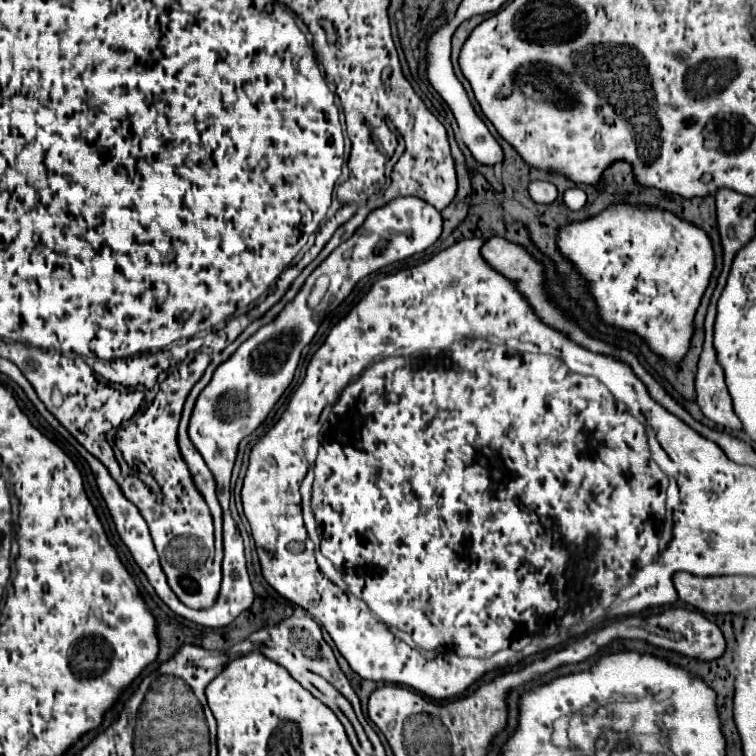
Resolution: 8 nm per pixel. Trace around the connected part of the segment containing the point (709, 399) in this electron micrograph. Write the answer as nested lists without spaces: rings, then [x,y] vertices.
[[[706,327],[704,351],[698,363],[696,403],[702,409],[702,413],[716,425],[738,431],[742,429],[742,423],[732,409],[732,397],[724,383],[724,371],[716,359],[716,349],[712,345],[712,327]]]

